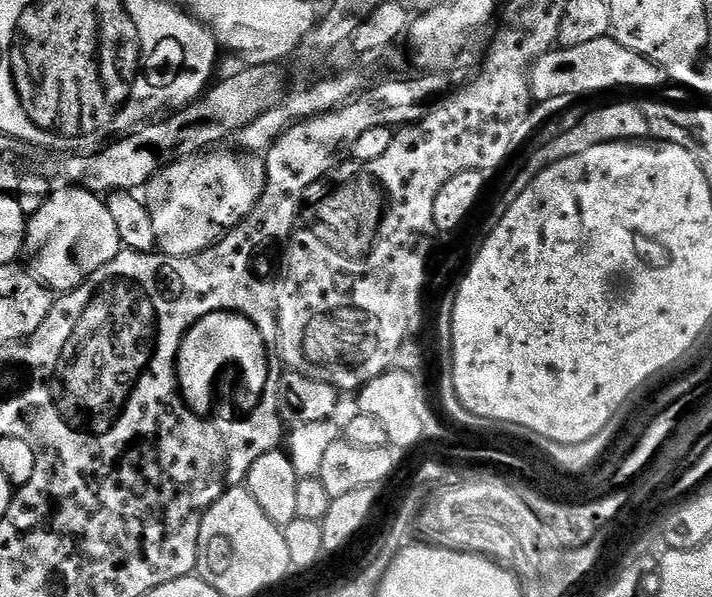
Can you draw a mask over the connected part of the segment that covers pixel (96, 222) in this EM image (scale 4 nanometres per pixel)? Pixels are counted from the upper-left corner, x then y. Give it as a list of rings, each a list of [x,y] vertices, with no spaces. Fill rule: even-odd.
[[[57,187],[42,206],[42,210],[30,217],[28,230],[24,233],[24,252],[32,259],[31,271],[41,284],[45,284],[56,294],[73,292],[78,286],[82,286],[82,282],[86,282],[86,278],[90,278],[90,274],[94,274],[94,270],[106,266],[110,258],[122,251],[118,229],[114,227],[114,221],[110,218],[107,203],[97,193],[88,192],[84,188],[63,187]]]

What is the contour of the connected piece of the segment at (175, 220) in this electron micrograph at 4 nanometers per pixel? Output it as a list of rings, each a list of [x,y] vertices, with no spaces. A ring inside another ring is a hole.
[[[205,150],[185,160],[174,160],[153,176],[142,189],[142,199],[154,224],[157,249],[165,256],[193,256],[215,244],[254,210],[266,186],[266,166],[259,155],[239,150]]]

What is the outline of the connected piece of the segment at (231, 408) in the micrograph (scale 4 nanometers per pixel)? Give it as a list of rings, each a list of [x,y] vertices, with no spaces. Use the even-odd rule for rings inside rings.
[[[240,304],[238,308],[212,308],[186,324],[172,356],[174,386],[182,408],[200,422],[246,422],[262,406],[270,384],[270,358],[274,350],[270,350],[268,342],[262,326]]]

